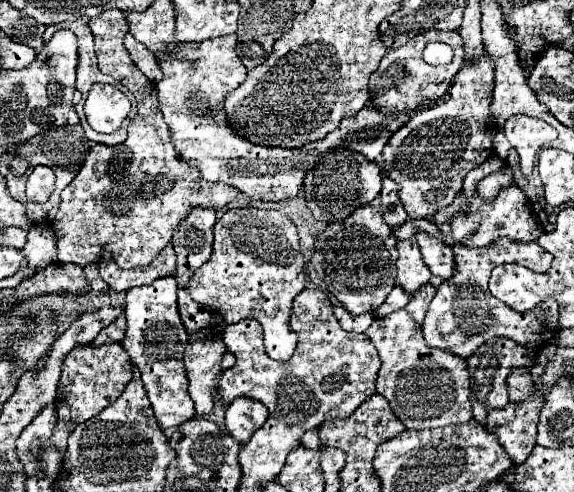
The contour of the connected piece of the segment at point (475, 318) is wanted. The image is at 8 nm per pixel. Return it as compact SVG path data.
M500 239L488 249L468 249L464 245L454 245L452 249L458 261L458 273L450 281L444 281L432 299L422 325L426 345L468 359L490 337L508 337L514 343L528 347L530 357L534 357L540 347L548 345L550 339L556 337L558 303L554 299L546 299L542 305L538 305L538 309L534 309L534 313L518 313L508 305L502 305L502 301L492 297L492 293L488 291L488 275L496 265L517 263L536 273L544 273L552 265L552 255L548 251L544 251L536 241L516 243L510 239Z

